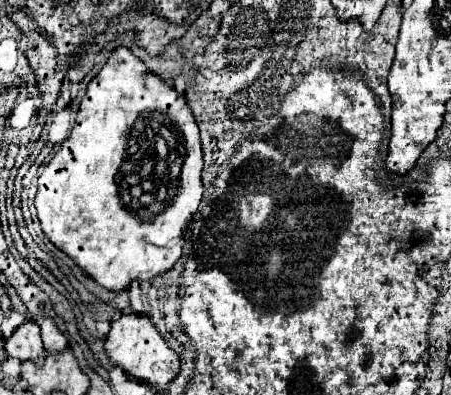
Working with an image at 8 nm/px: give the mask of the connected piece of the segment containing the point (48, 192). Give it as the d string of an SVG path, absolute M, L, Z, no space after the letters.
M125 45L111 51L103 69L87 85L75 127L39 175L37 217L49 241L65 251L99 285L121 291L133 279L153 279L181 257L183 233L199 207L203 153L199 127L183 95L133 55Z

